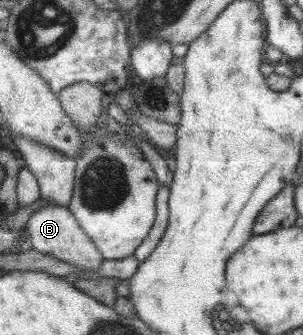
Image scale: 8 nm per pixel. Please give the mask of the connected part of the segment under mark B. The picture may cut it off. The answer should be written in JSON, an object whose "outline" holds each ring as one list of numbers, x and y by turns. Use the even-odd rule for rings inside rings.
{"outline":[[53,204,40,208,29,217,25,228,28,232,30,248,37,252,47,254,67,264,75,264,79,269,97,269,103,262,96,245,81,230,75,218,69,213,66,207]]}

